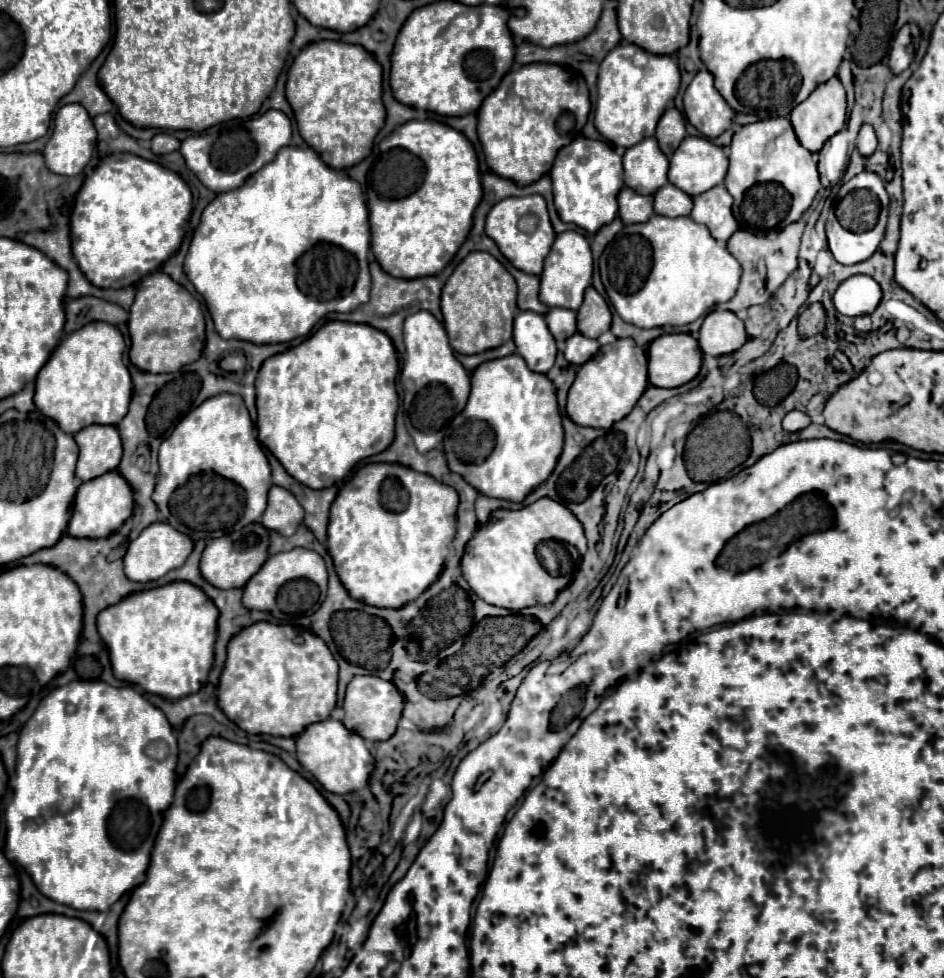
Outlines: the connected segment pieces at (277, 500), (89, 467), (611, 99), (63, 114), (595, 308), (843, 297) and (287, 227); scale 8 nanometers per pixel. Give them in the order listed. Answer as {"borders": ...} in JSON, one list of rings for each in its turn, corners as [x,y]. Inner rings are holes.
{"borders":[[[[272,486],[268,492],[268,506],[262,514],[262,524],[282,536],[292,536],[304,518],[304,508],[286,488]]],[[[90,424],[74,434],[74,440],[80,448],[76,476],[82,482],[118,468],[122,458],[122,442],[116,426]]],[[[618,44],[600,64],[598,72],[598,102],[594,124],[598,132],[614,146],[630,148],[640,140],[654,136],[656,124],[668,102],[680,88],[680,70],[672,56],[656,56],[644,52],[636,44]]],[[[64,104],[54,116],[52,136],[46,142],[44,152],[42,152],[48,170],[52,170],[54,174],[62,174],[62,176],[76,176],[88,164],[94,148],[96,148],[96,130],[86,108],[82,104]]],[[[590,286],[584,294],[584,304],[578,310],[578,332],[588,338],[598,338],[610,328],[612,312],[608,302]]],[[[854,274],[834,292],[834,306],[840,314],[856,318],[872,314],[880,304],[880,298],[882,290],[874,278],[866,274]]],[[[286,146],[282,148],[276,158],[254,172],[240,188],[218,194],[202,212],[200,224],[192,236],[190,250],[184,260],[184,272],[194,288],[204,296],[208,312],[216,324],[216,332],[222,338],[238,338],[254,344],[276,344],[276,342],[290,342],[294,338],[304,338],[310,330],[330,312],[352,312],[360,304],[368,302],[370,294],[370,274],[368,274],[368,250],[370,250],[370,224],[368,224],[368,208],[362,194],[360,184],[352,180],[344,170],[328,168],[314,148],[310,146]]]]}

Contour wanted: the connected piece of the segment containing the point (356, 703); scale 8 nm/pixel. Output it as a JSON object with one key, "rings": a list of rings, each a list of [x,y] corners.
{"rings":[[[376,675],[356,676],[346,688],[346,698],[344,698],[346,716],[342,722],[348,730],[360,734],[366,740],[372,742],[388,740],[396,732],[402,706],[404,706],[404,696],[398,692],[398,688],[392,682],[386,682]]]}

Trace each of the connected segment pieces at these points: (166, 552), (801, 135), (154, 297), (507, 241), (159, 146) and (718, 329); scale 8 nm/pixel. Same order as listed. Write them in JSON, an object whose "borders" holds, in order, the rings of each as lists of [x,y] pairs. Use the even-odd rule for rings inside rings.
{"borders":[[[[154,522],[148,528],[144,528],[136,540],[130,542],[128,552],[124,556],[124,572],[134,582],[156,580],[156,578],[164,576],[166,572],[180,568],[184,564],[184,560],[190,556],[192,546],[194,546],[194,542],[188,536],[184,536],[182,532],[178,532],[176,528],[172,528],[170,524]]],[[[836,76],[832,80],[820,84],[808,96],[808,100],[800,102],[790,114],[790,120],[792,120],[792,126],[796,130],[800,144],[804,148],[808,148],[810,152],[818,152],[830,136],[834,136],[836,132],[840,132],[844,128],[846,122],[842,118],[846,118],[846,91]]],[[[164,272],[148,274],[136,286],[136,300],[130,308],[130,362],[144,372],[176,372],[200,358],[204,347],[204,316],[200,302]]],[[[530,194],[530,196],[510,196],[500,200],[498,204],[492,206],[492,210],[486,216],[486,234],[498,244],[500,252],[522,272],[532,272],[532,274],[542,274],[542,266],[544,266],[544,258],[550,252],[550,246],[556,238],[554,228],[550,224],[548,218],[548,208],[546,208],[546,200],[540,194]],[[522,216],[536,216],[536,230],[532,234],[526,234],[518,228],[518,222]]],[[[156,134],[152,138],[152,152],[154,154],[168,154],[180,148],[180,140],[170,134]]],[[[712,310],[700,328],[700,348],[710,356],[732,354],[746,342],[744,322],[728,310]]]]}

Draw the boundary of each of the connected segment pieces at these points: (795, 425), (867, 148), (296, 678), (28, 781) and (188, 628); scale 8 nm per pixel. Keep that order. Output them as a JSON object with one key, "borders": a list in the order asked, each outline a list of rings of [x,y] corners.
{"borders":[[[[792,410],[786,414],[786,418],[782,421],[782,428],[786,432],[798,432],[798,430],[804,430],[806,426],[810,424],[810,418],[804,414],[804,412],[798,412],[798,410]]],[[[864,124],[860,128],[860,134],[856,138],[856,148],[862,156],[870,156],[876,150],[876,134],[874,134],[874,128],[870,124]]],[[[256,622],[228,642],[228,658],[217,686],[217,702],[220,710],[248,734],[270,736],[298,736],[306,726],[322,722],[336,706],[338,688],[338,662],[334,660],[326,642],[310,630],[298,630],[292,624]]],[[[74,680],[66,686],[52,690],[46,698],[40,700],[32,718],[22,726],[17,746],[15,780],[13,780],[14,798],[6,806],[6,856],[19,864],[34,880],[36,888],[54,902],[72,906],[76,910],[98,910],[106,912],[110,906],[128,890],[134,890],[146,878],[146,868],[150,864],[150,852],[158,828],[162,824],[164,810],[173,802],[176,788],[176,766],[178,760],[178,741],[174,728],[166,720],[164,712],[150,704],[144,694],[134,686],[114,688],[102,680]]],[[[170,582],[152,590],[128,594],[98,614],[98,632],[110,652],[118,680],[138,684],[168,700],[200,690],[214,662],[216,622],[220,610],[208,596],[188,582]]]]}

